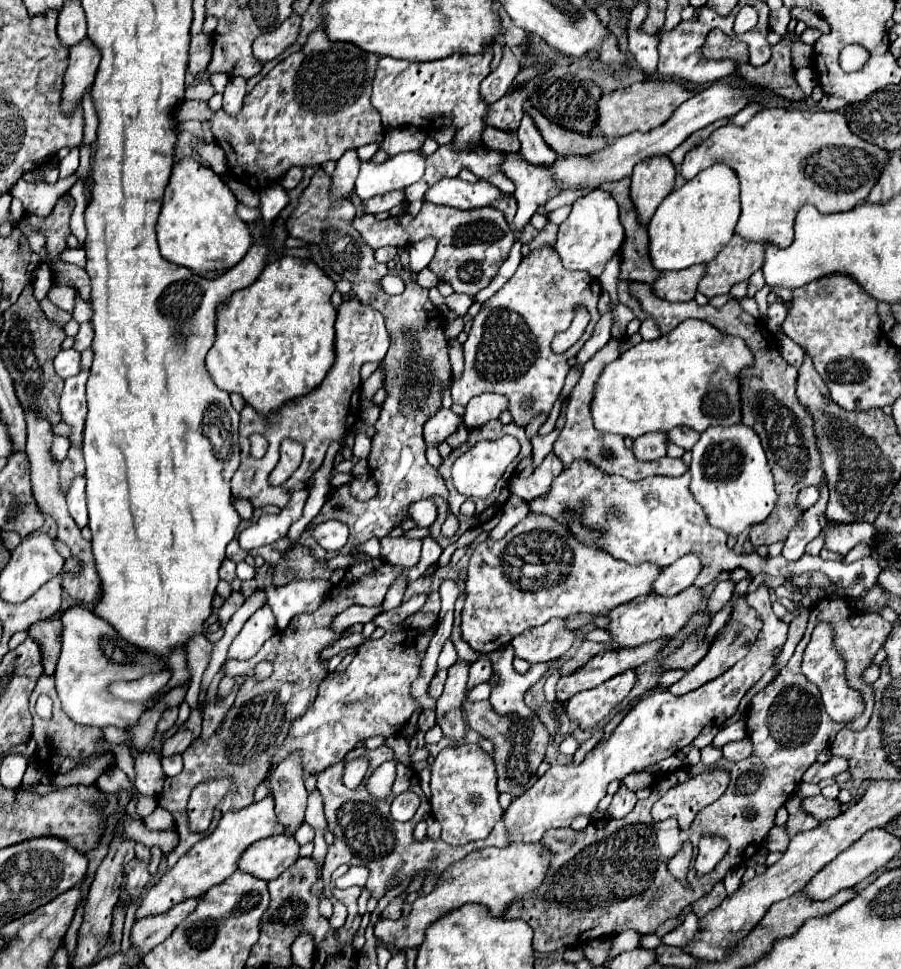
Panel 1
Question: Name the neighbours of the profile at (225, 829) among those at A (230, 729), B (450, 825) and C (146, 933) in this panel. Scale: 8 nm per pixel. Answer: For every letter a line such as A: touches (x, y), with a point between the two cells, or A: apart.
A: touches (227, 812)
B: apart
C: touches (167, 910)

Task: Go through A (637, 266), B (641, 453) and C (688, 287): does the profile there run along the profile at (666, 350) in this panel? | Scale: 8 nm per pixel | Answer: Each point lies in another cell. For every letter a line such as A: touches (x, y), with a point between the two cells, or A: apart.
A: apart
B: touches (650, 433)
C: apart

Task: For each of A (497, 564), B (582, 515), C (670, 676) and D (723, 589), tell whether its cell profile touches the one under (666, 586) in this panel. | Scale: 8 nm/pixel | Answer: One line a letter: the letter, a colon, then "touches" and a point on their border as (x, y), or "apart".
A: touches (654, 580)
B: touches (682, 557)
C: apart
D: apart

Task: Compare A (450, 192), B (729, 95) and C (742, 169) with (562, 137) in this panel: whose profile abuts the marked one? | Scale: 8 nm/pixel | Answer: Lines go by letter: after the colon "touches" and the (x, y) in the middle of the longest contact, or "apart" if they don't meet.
A: apart
B: touches (586, 155)
C: apart

